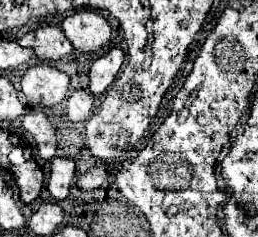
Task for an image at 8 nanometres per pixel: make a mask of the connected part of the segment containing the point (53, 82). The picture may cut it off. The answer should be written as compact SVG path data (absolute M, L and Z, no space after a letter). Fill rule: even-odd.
M36 65L30 67L22 77L22 93L30 105L54 107L66 99L70 77L56 67Z

